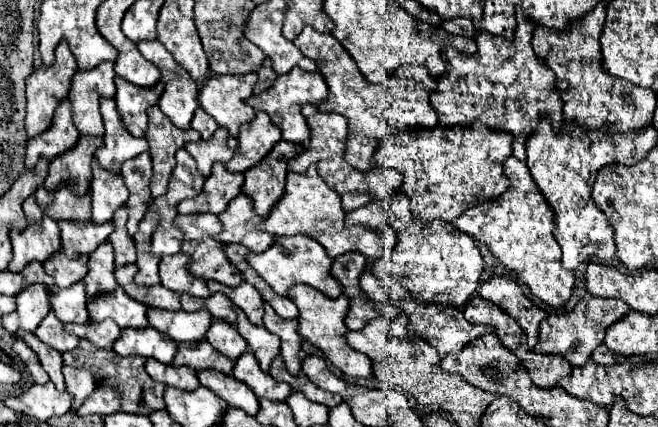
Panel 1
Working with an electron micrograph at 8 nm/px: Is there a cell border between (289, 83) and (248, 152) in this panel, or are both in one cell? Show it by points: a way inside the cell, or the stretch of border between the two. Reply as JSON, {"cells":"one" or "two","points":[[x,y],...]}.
{"cells":"two","points":[[256,112],[264,111],[265,113],[267,113],[267,115],[269,115],[271,121],[275,125],[277,125],[279,129],[281,129],[282,140]]}

